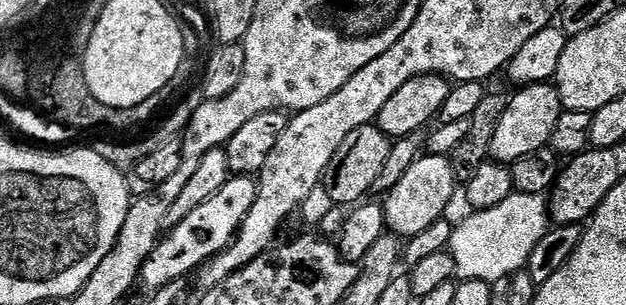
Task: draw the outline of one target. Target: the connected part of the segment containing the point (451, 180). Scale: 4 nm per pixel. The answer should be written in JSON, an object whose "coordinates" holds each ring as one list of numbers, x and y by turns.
{"coordinates":[[426,153,420,155,401,181,384,198,386,228,401,239,410,239,423,233,448,214,447,206,455,195,455,189,457,182,448,156]]}

